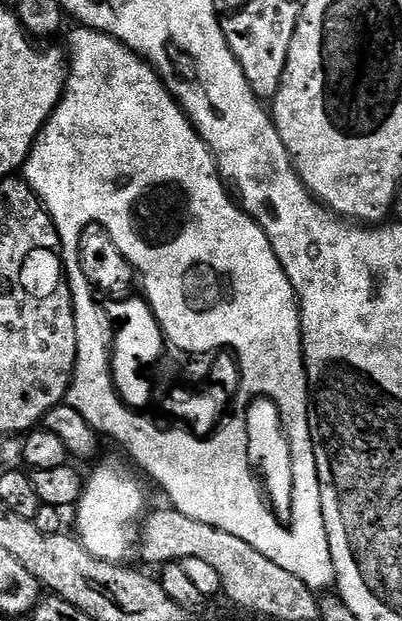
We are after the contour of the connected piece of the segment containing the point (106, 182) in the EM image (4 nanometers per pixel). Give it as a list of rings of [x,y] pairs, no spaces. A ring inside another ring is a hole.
[[[78,25],[75,28],[69,36],[69,46],[67,45],[67,75],[61,102],[53,110],[52,116],[46,120],[45,127],[39,132],[23,167],[25,181],[37,193],[37,198],[44,204],[45,211],[53,217],[57,234],[61,237],[61,261],[65,263],[66,275],[73,276],[69,278],[69,287],[73,293],[73,311],[77,329],[77,363],[73,373],[73,382],[69,385],[67,405],[75,408],[98,435],[106,434],[107,437],[114,438],[133,457],[132,465],[142,475],[150,474],[165,489],[165,494],[169,497],[168,505],[172,509],[183,512],[183,516],[191,516],[191,520],[203,520],[203,524],[211,524],[211,528],[223,528],[223,532],[231,532],[231,536],[239,536],[239,540],[247,540],[247,544],[251,544],[255,552],[263,552],[267,560],[279,564],[279,568],[291,572],[291,576],[299,576],[299,580],[303,580],[303,584],[307,584],[315,592],[324,591],[334,585],[335,564],[331,560],[331,548],[323,520],[321,481],[309,427],[309,377],[305,375],[305,354],[301,351],[301,307],[297,305],[297,293],[293,291],[291,280],[287,280],[287,272],[283,272],[283,264],[279,264],[279,256],[275,256],[275,248],[271,248],[271,240],[263,232],[261,225],[251,215],[245,213],[231,197],[221,173],[217,170],[217,159],[209,151],[209,146],[201,139],[197,129],[193,127],[192,120],[181,109],[180,102],[161,81],[157,71],[134,50],[124,46],[118,38],[107,36],[89,26]],[[92,222],[98,227],[109,226],[109,230],[113,230],[113,238],[117,238],[117,246],[121,246],[121,250],[125,250],[125,254],[129,254],[129,258],[133,258],[133,262],[137,262],[137,266],[145,270],[145,278],[149,278],[147,292],[153,294],[153,306],[157,306],[157,314],[165,318],[165,326],[169,326],[169,334],[173,334],[173,342],[177,342],[177,349],[185,346],[185,356],[187,356],[196,350],[209,350],[209,346],[221,346],[221,342],[233,342],[233,346],[241,350],[241,358],[245,358],[245,390],[265,390],[265,394],[273,394],[273,398],[281,402],[280,414],[289,425],[289,438],[293,438],[293,446],[297,446],[297,530],[293,530],[293,534],[285,534],[285,530],[277,530],[277,522],[273,522],[273,518],[265,514],[265,506],[261,506],[261,498],[257,498],[259,487],[249,482],[249,466],[245,466],[245,438],[217,438],[217,442],[209,442],[209,446],[201,446],[201,442],[194,442],[193,439],[180,435],[160,435],[153,426],[149,426],[148,422],[140,421],[121,409],[120,402],[117,402],[112,386],[109,385],[105,346],[105,333],[109,331],[109,326],[103,328],[105,314],[101,314],[101,310],[93,306],[93,298],[89,298],[89,286],[84,286],[81,278],[75,276],[81,269],[81,266],[77,266],[77,234],[87,234]]]

